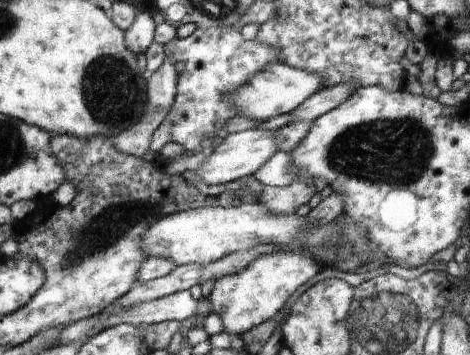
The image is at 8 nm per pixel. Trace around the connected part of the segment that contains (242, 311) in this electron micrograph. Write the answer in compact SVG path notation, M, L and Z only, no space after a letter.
M266 253L254 259L244 271L217 279L209 295L213 311L220 315L224 331L241 336L242 331L272 319L288 297L318 273L318 263L307 253Z

